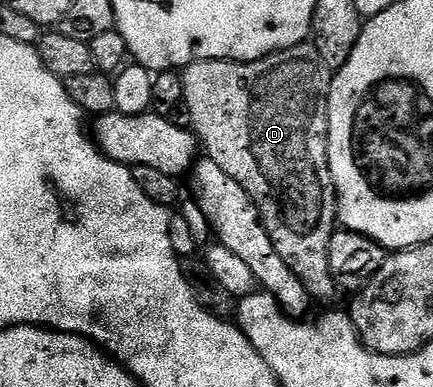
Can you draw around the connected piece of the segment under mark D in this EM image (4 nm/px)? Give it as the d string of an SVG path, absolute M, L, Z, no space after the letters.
M308 41L298 43L296 47L290 47L284 51L278 51L272 55L266 55L264 59L258 59L252 63L233 63L229 59L210 59L200 63L190 63L188 67L182 68L183 77L183 103L189 107L192 125L190 130L195 132L195 138L199 140L199 146L205 152L206 158L217 161L221 169L253 201L253 205L259 214L259 220L269 233L269 241L273 241L273 249L289 265L289 269L302 281L312 300L331 299L337 294L335 278L331 276L329 269L329 241L337 230L337 208L335 206L335 186L331 180L331 170L329 169L329 157L327 156L327 93L329 90L329 72L325 61L321 61L321 53L317 53L315 44Z

